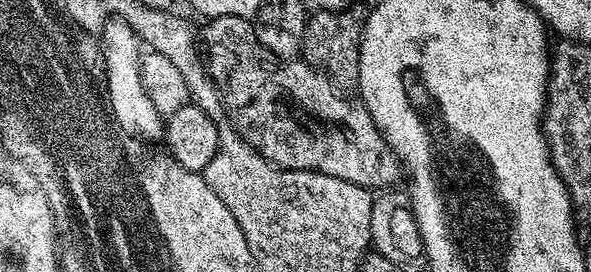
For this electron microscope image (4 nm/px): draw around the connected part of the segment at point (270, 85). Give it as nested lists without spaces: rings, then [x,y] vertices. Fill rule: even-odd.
[[[212,17],[205,24],[200,29],[200,41],[204,46],[206,70],[218,88],[230,122],[261,157],[267,157],[279,169],[303,169],[332,175],[336,179],[356,183],[371,191],[389,190],[397,186],[394,184],[398,180],[403,180],[401,161],[378,130],[372,115],[361,100],[349,101],[348,98],[341,97],[334,90],[337,89],[335,82],[304,59],[283,59],[268,51],[268,47],[258,42],[253,24],[245,17]]]

